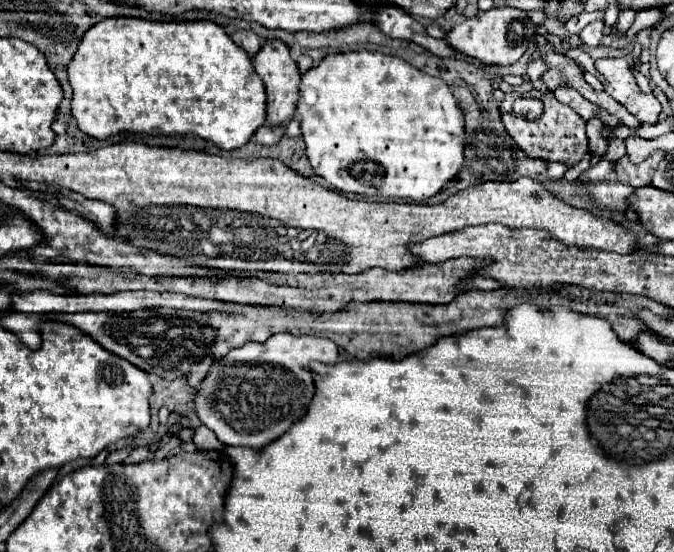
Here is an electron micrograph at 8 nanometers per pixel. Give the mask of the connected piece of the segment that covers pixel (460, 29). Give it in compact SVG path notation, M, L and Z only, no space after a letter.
M501 7L501 9L481 11L479 15L455 25L447 35L447 45L451 45L457 53L461 53L463 57L471 61L479 61L491 67L505 67L521 59L533 35L535 35L535 25L527 19L525 11Z

